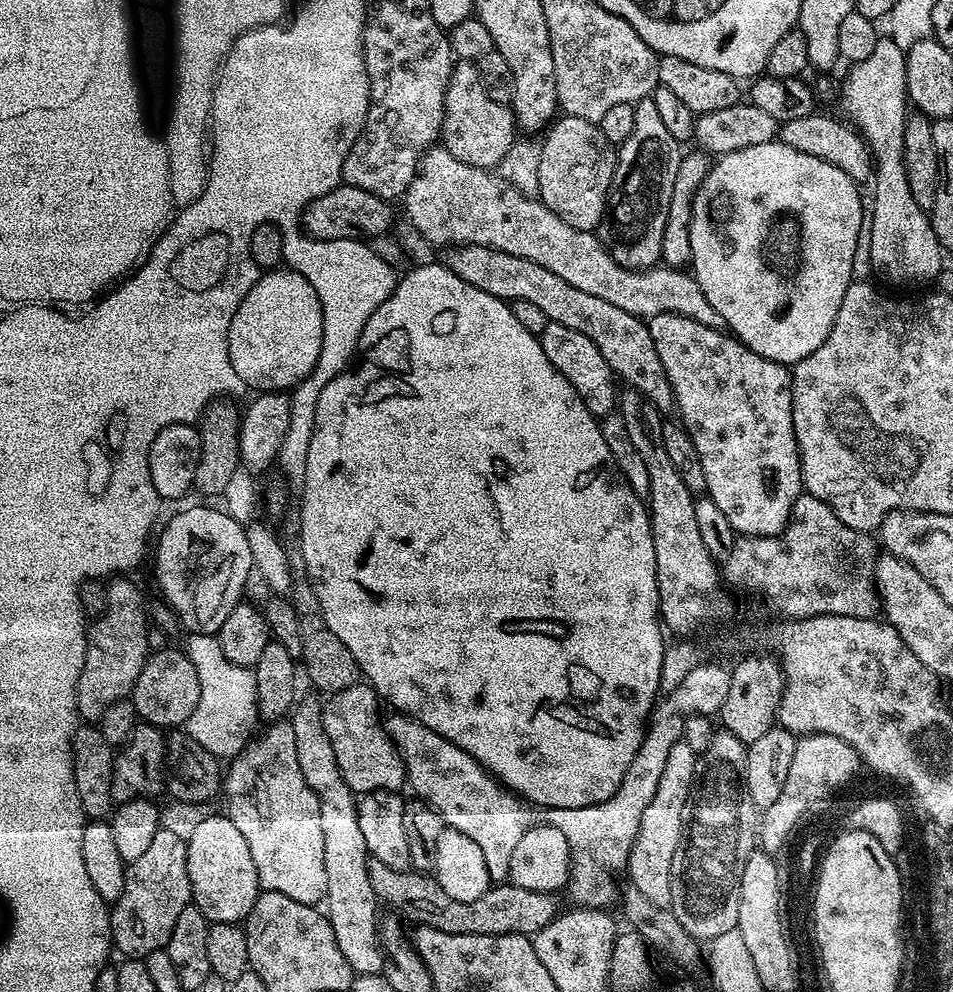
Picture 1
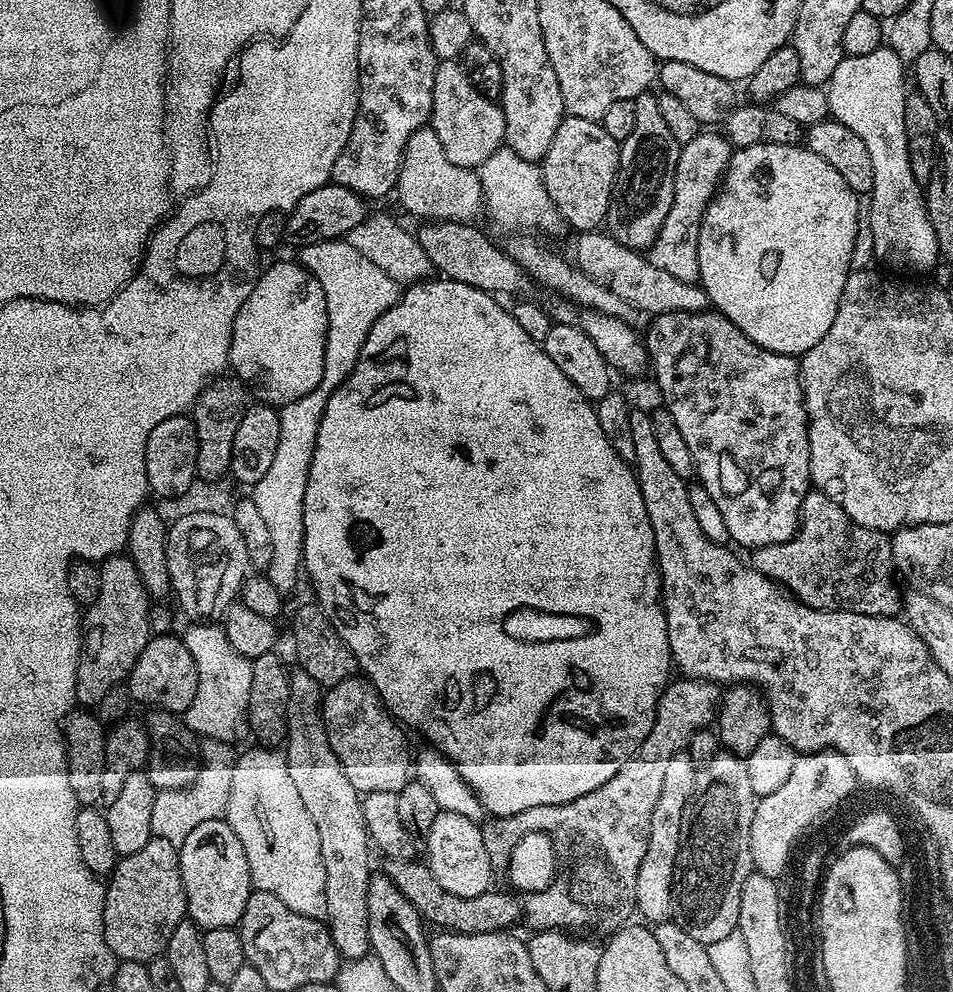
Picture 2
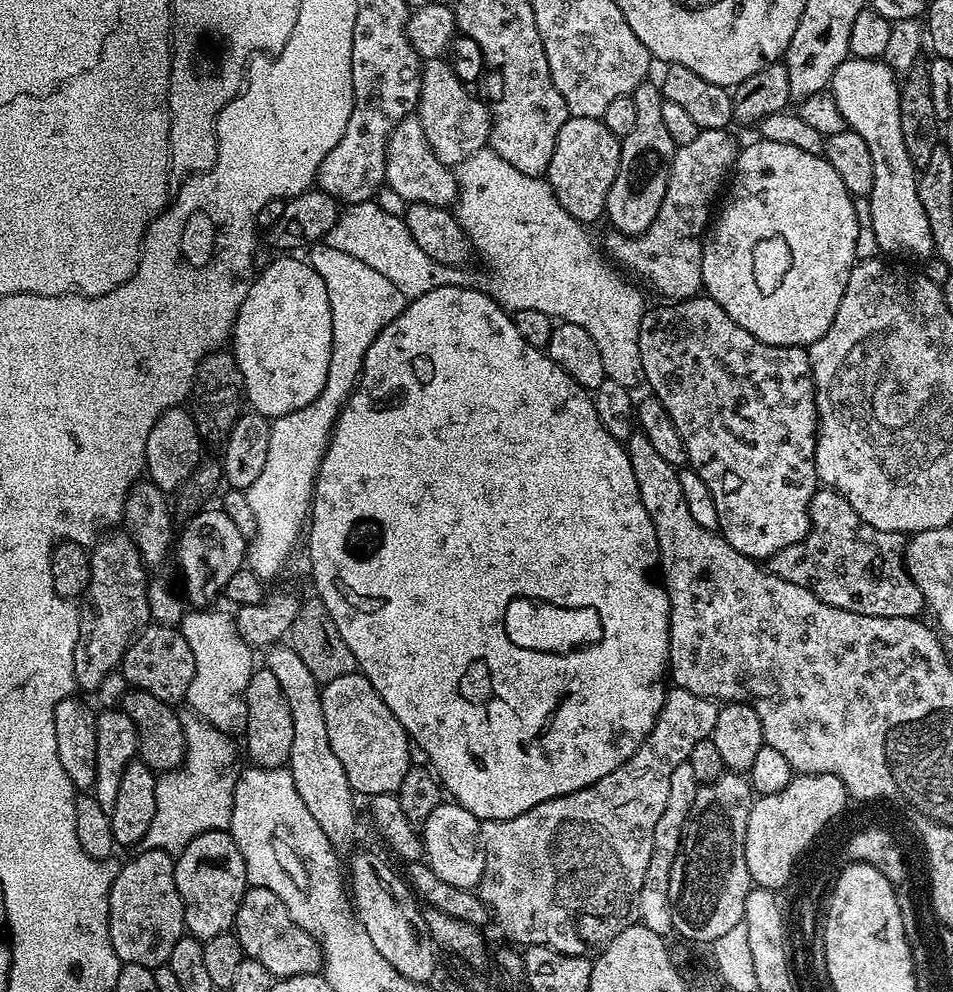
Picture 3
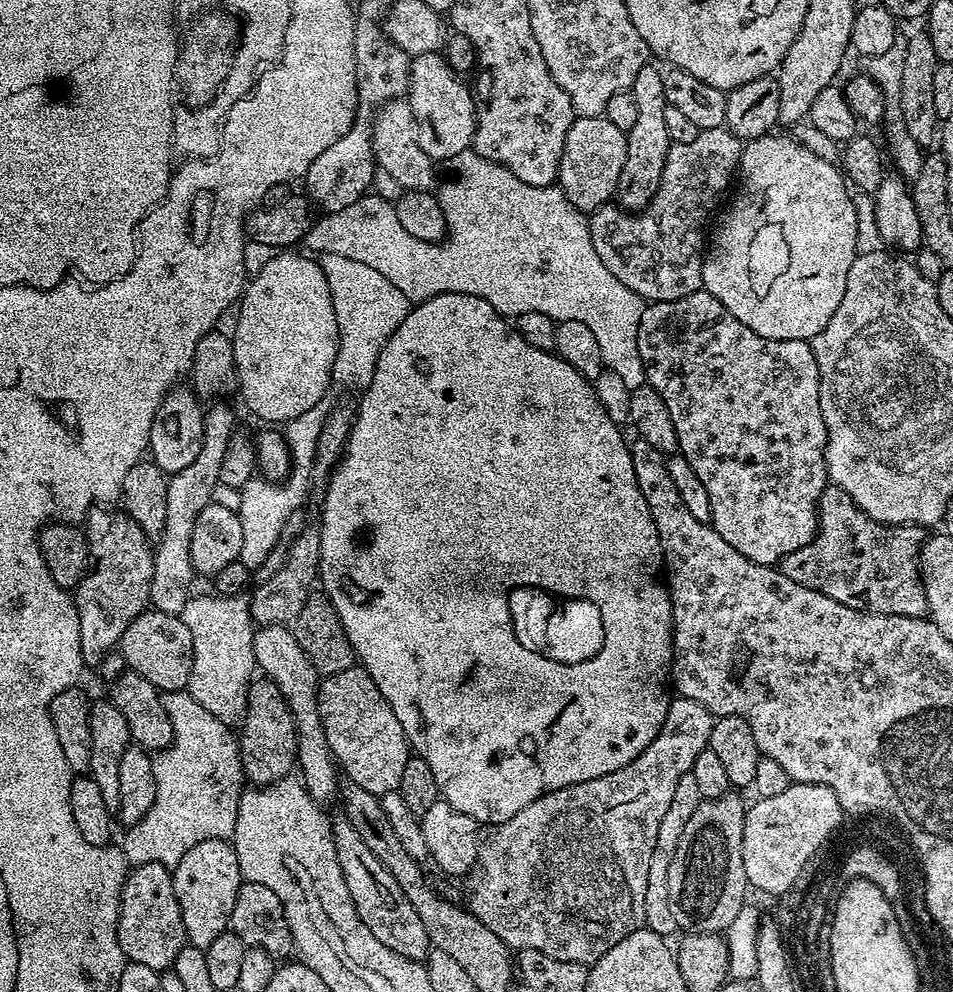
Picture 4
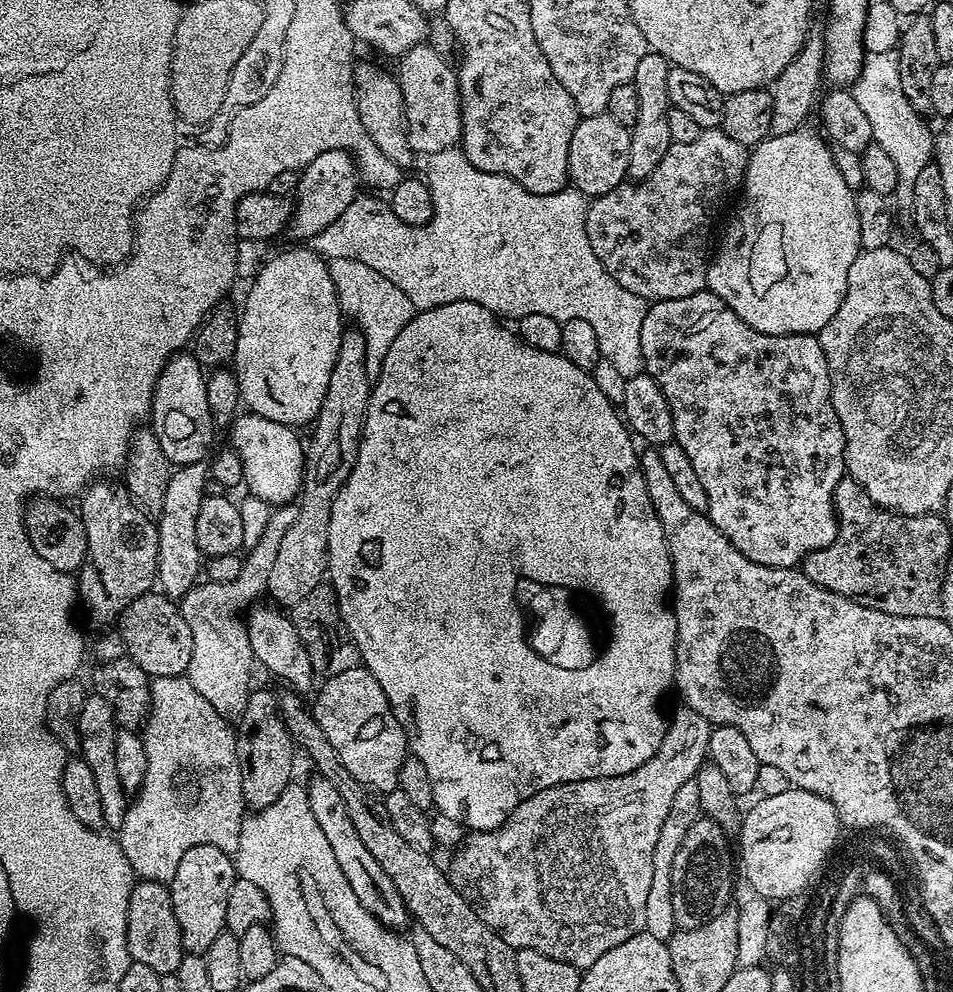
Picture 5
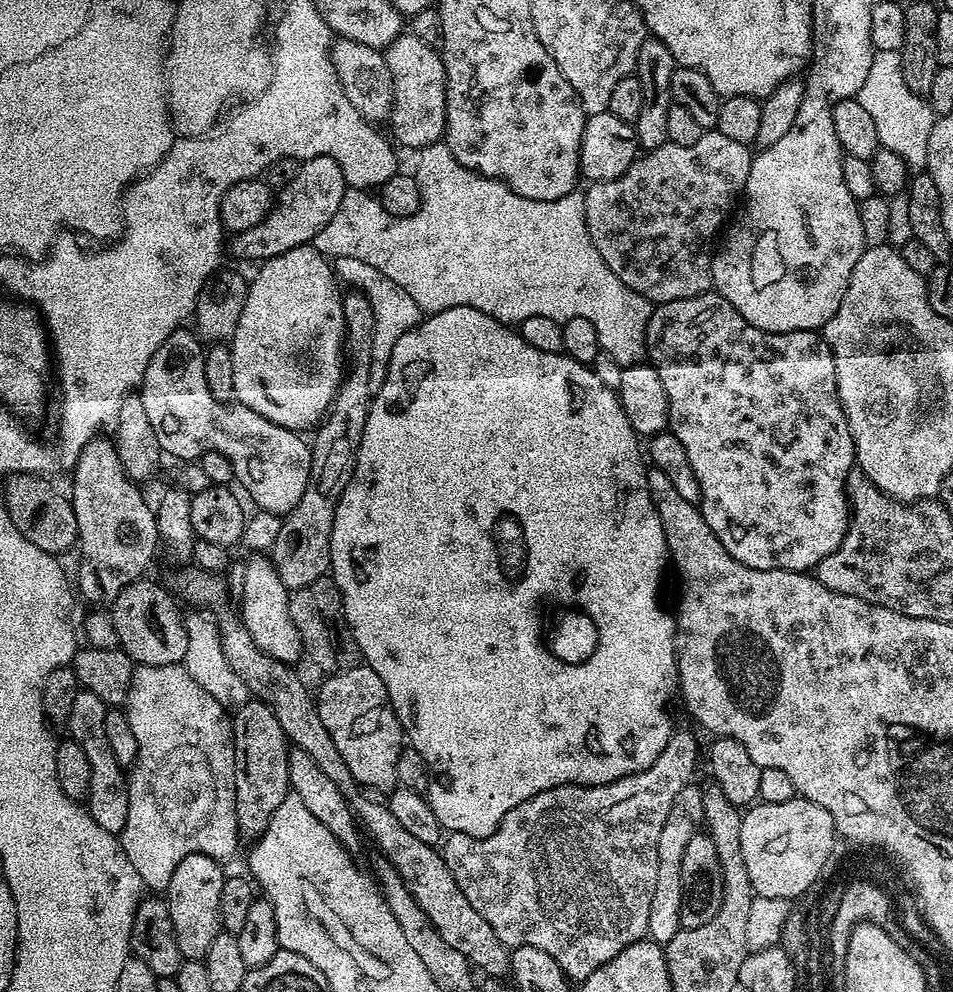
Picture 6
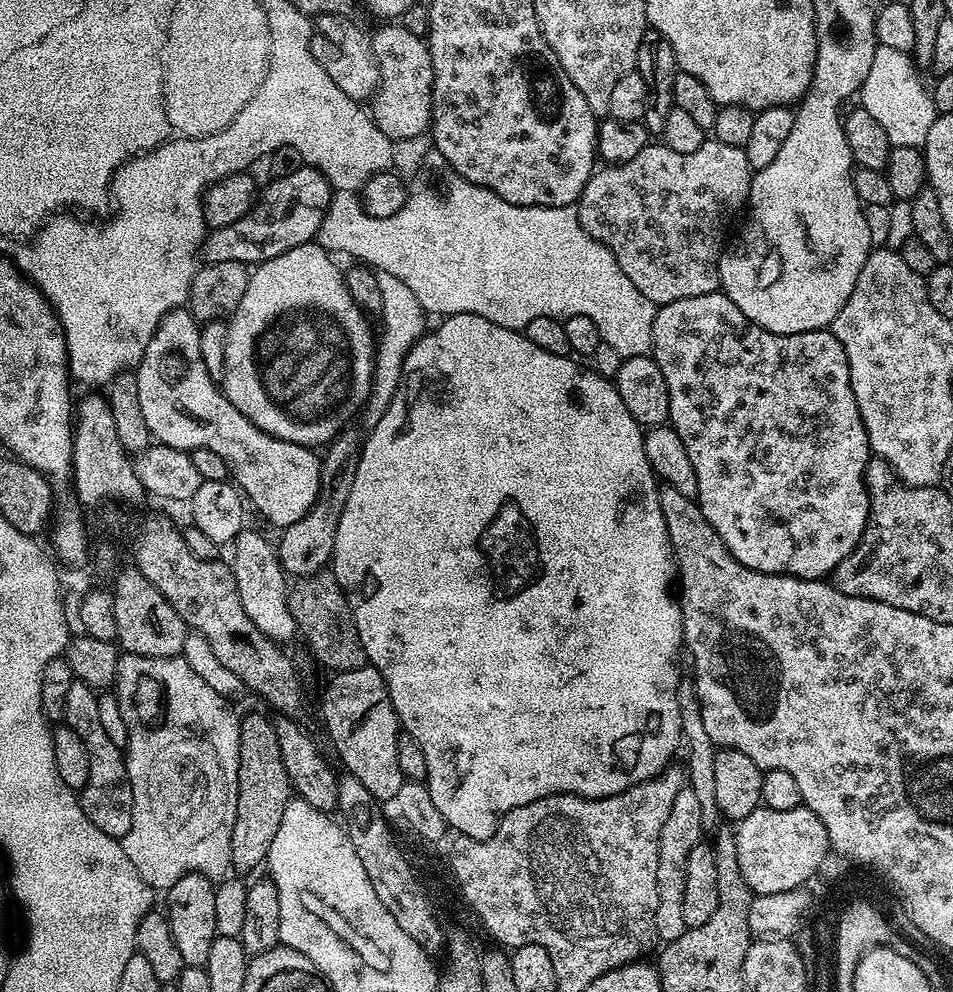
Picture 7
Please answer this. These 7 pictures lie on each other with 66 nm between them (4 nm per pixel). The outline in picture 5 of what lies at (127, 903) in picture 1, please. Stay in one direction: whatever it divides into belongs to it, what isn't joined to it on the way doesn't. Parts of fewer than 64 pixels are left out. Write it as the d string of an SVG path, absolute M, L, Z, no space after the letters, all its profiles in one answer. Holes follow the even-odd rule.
M137 879L132 885L128 899L128 917L126 918L126 942L129 957L161 976L176 973L182 962L185 950L182 946L182 934L178 930L178 918L174 918L172 893L168 884L159 884L157 880Z

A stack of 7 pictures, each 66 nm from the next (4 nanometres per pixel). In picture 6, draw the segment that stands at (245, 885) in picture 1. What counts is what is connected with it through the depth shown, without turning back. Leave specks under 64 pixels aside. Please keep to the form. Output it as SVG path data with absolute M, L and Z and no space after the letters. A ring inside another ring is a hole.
M190 854L178 862L174 878L170 878L166 889L166 899L170 910L170 922L174 922L174 938L184 960L203 960L206 950L220 933L220 907L222 906L222 886L226 879L221 861L206 854Z

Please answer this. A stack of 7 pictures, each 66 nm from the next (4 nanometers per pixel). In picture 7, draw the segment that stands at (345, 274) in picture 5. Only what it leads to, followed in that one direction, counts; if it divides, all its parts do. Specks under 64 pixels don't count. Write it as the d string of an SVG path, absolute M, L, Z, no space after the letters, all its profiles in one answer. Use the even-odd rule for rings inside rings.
M376 272L378 290L380 291L380 310L378 319L384 323L384 329L378 332L378 343L374 348L374 367L372 370L372 391L375 399L386 402L394 398L394 390L398 388L402 362L412 348L414 342L420 339L426 331L424 307L414 298L414 293L405 286L394 274Z

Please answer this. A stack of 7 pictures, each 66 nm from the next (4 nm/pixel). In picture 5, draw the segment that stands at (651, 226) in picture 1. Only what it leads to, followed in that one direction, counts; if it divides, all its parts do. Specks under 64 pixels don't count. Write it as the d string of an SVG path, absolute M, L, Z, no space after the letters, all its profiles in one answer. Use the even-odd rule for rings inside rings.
M648 51L638 62L638 70L634 70L634 78L631 84L634 90L638 90L638 118L630 129L632 141L630 142L630 166L629 177L639 182L646 179L666 158L666 150L670 150L672 139L670 138L670 118L668 109L672 107L670 94L666 90L666 74L670 65L666 58L662 58L657 52Z

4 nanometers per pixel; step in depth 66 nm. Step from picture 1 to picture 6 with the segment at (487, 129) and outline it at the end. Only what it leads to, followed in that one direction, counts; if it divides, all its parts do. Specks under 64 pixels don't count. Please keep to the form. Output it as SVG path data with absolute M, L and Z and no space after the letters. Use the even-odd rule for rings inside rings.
M401 34L388 48L383 49L384 61L390 70L392 79L392 124L391 135L401 149L413 148L419 150L427 144L438 144L444 139L446 126L446 74L444 73L443 55L435 47L431 48L420 36Z

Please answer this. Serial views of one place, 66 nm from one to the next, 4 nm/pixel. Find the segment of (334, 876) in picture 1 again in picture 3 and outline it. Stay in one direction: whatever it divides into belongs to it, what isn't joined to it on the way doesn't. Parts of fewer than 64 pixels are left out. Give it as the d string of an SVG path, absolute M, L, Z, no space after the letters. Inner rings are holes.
M273 645L266 653L265 667L271 670L274 678L281 683L282 692L289 703L290 716L293 719L293 745L290 746L288 767L294 786L302 797L302 802L322 827L322 832L331 842L337 853L349 853L355 845L358 820L356 818L355 793L349 786L349 779L342 762L334 755L326 731L326 720L322 713L321 685L314 674L307 669L302 658L298 657L289 645Z

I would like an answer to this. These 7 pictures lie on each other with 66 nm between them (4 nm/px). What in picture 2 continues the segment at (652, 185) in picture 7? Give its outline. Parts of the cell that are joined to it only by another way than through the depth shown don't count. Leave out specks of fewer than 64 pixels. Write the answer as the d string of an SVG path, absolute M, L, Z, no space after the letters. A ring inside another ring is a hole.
M716 130L700 131L680 149L674 174L674 202L670 206L670 214L666 214L666 222L662 222L662 230L658 230L658 238L652 243L652 247L647 249L646 257L654 266L658 266L658 270L672 274L683 284L695 284L699 281L698 234L702 218L706 206L720 187L733 151L727 136Z

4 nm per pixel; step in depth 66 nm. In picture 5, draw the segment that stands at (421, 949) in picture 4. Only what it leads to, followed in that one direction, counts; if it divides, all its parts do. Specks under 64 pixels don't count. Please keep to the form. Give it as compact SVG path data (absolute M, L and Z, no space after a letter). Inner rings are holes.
M318 774L313 775L312 781L307 781L306 787L314 819L317 820L326 842L330 842L330 850L334 850L334 858L338 866L342 866L342 874L346 874L346 882L350 882L350 890L358 894L358 902L362 902L362 906L366 906L366 910L374 914L374 918L378 918L387 928L404 930L406 927L407 929L410 917L408 907L402 902L402 894L398 894L398 889L395 888L394 882L390 882L386 870L382 870L382 866L378 866L378 861L370 854L370 850L366 850L362 838L358 838L358 830L354 830L354 822L350 822L350 813L346 811L344 799L338 795L338 790L334 790L334 785L326 782L326 778Z

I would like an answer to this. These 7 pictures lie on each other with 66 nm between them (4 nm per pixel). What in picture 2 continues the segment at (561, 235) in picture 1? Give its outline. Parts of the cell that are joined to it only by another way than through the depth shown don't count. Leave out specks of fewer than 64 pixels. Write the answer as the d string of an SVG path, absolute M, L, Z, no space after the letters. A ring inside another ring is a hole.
M431 126L419 128L406 142L394 196L410 215L421 216L424 222L467 224L475 221L484 208L479 175L473 169L454 166L446 158L446 150L442 150L442 142L438 142L438 134L434 134ZM593 230L579 233L572 244L572 256L575 267L590 280L603 284L624 301L625 305L637 308L640 312L648 312L652 316L661 316L664 312L703 312L710 301L699 283L683 284L672 274L658 270L637 249L622 246L607 231Z

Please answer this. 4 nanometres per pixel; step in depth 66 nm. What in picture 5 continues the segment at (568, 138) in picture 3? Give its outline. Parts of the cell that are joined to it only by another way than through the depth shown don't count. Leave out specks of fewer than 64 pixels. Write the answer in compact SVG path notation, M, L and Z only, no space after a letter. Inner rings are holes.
M607 112L597 116L577 119L576 129L570 138L570 158L568 178L571 187L585 198L595 198L610 194L618 185L629 179L630 142L632 133L622 122L614 122Z

